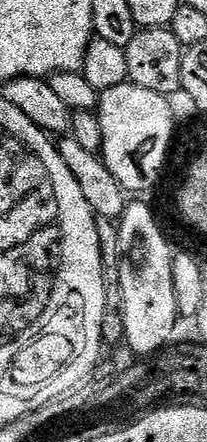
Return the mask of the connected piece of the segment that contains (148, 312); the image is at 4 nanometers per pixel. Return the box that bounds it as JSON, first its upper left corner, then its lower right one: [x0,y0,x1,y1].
[117,203,180,358]

